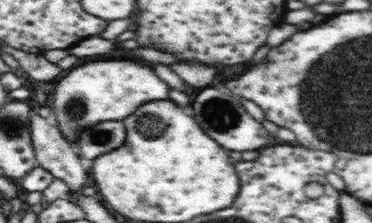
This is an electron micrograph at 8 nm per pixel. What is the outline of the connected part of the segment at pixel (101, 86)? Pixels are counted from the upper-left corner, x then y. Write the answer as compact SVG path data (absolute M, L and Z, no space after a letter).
M117 58L104 59L86 62L77 68L69 69L56 85L55 90L50 95L49 105L52 108L52 120L56 122L56 128L64 135L64 140L77 142L77 134L86 127L91 127L97 122L107 120L124 121L132 116L140 106L148 102L168 99L170 87L162 78L158 77L150 64L144 64L140 59Z

